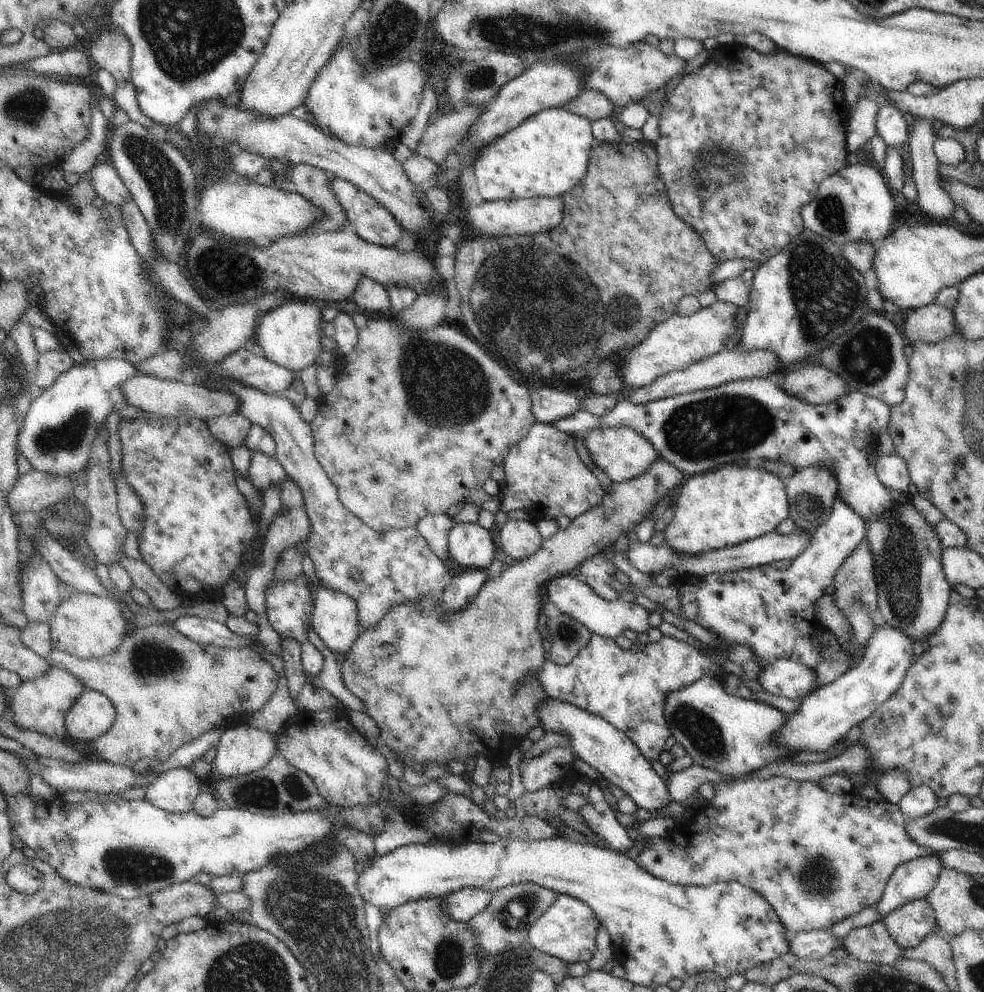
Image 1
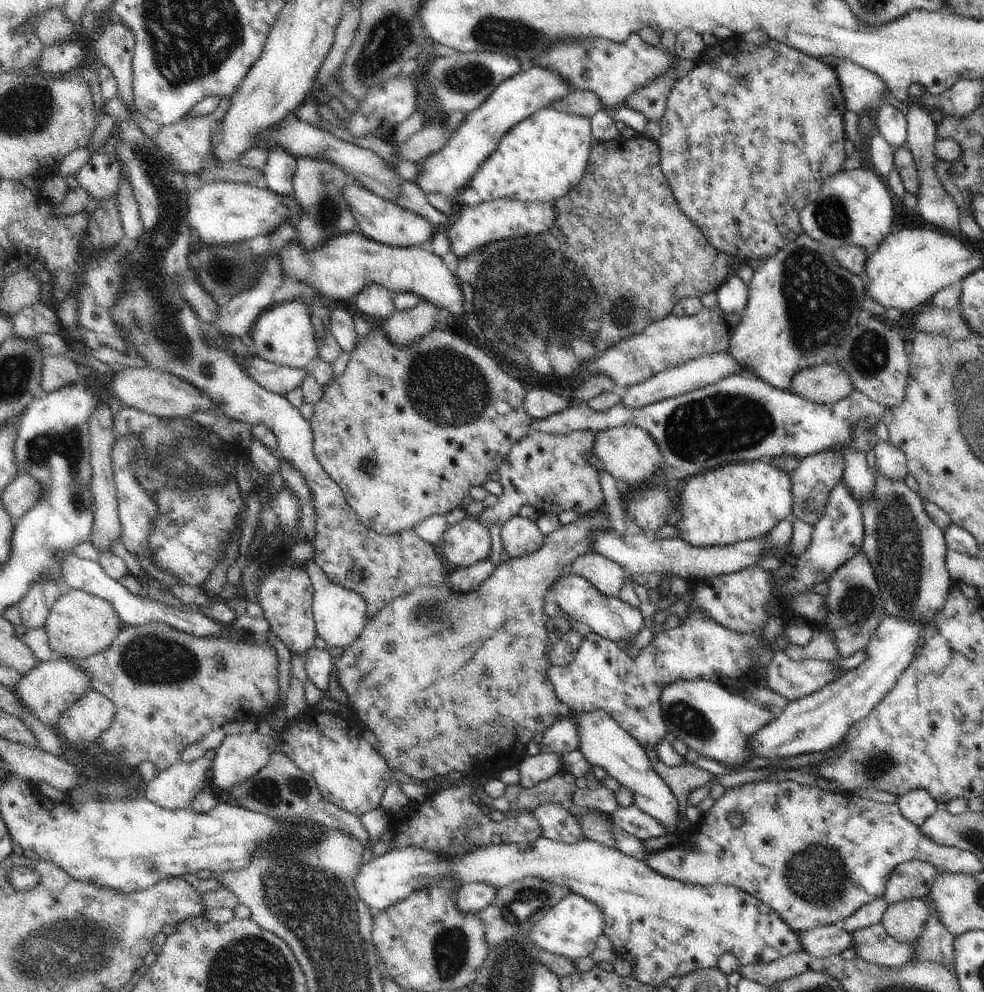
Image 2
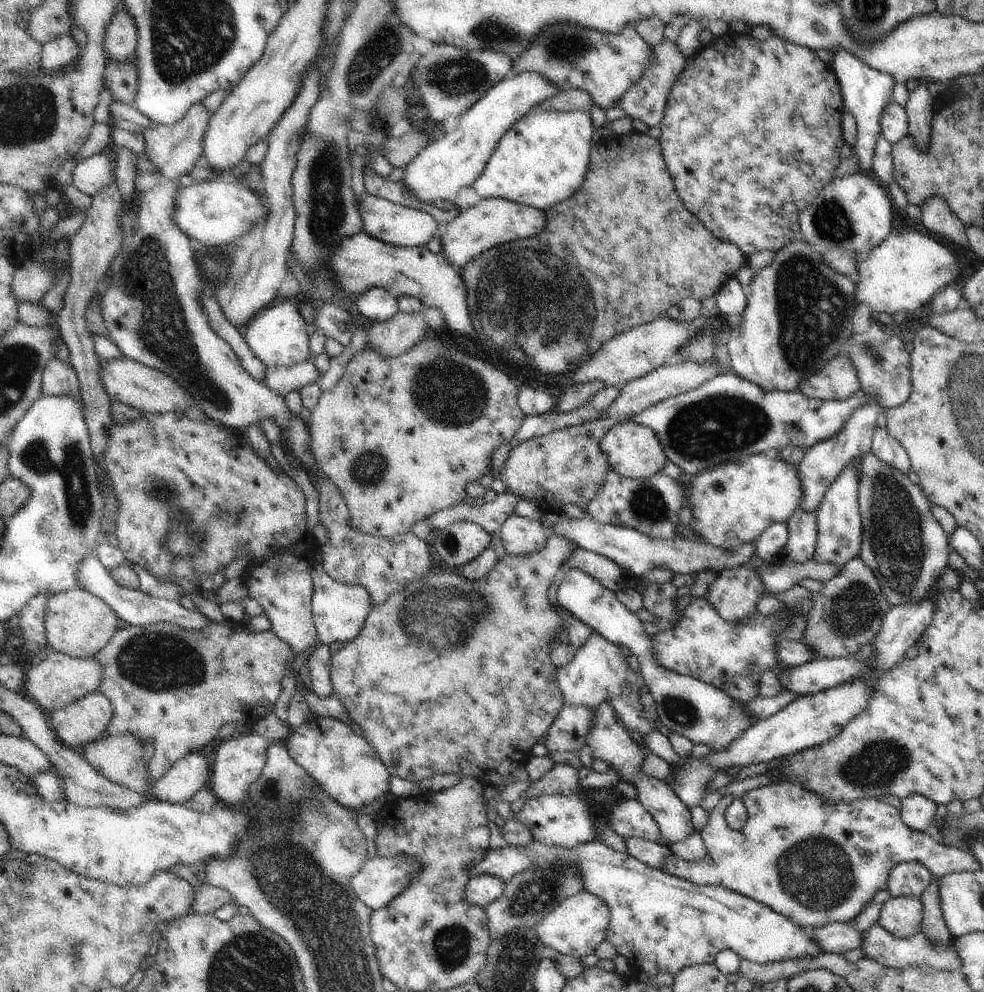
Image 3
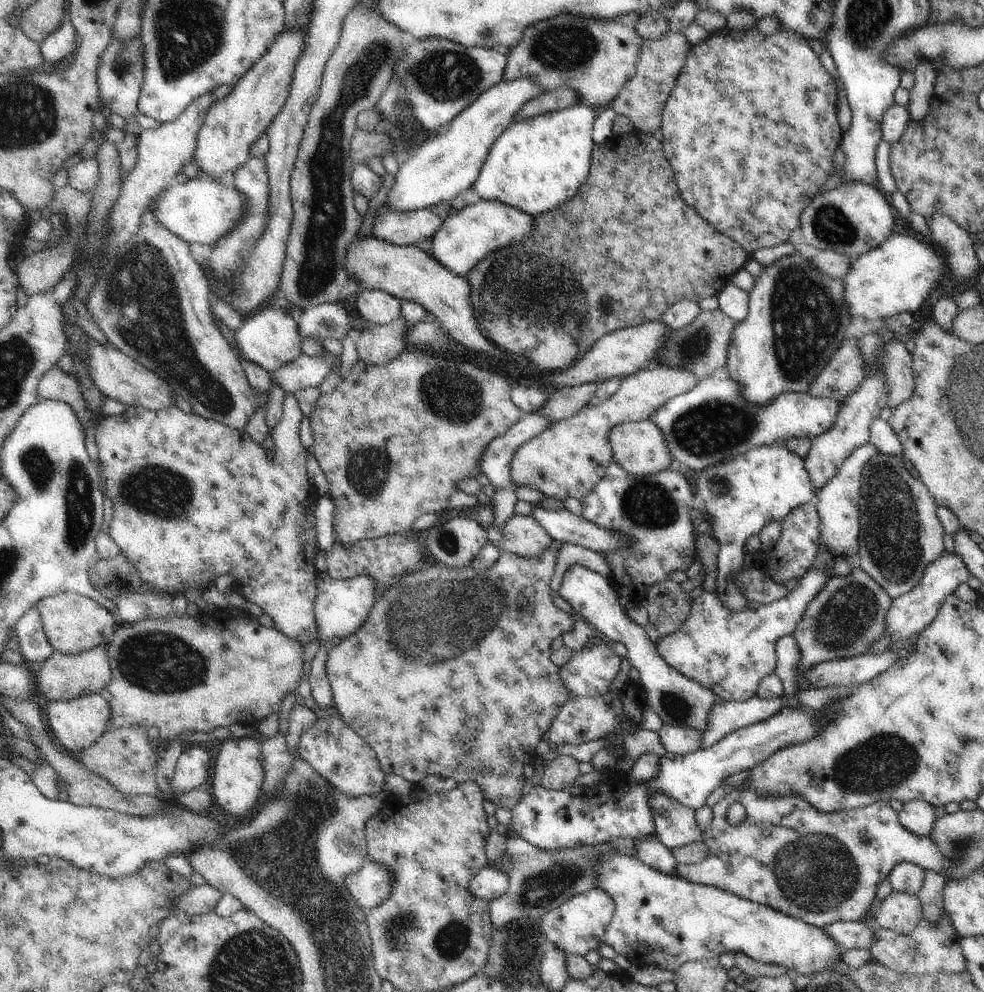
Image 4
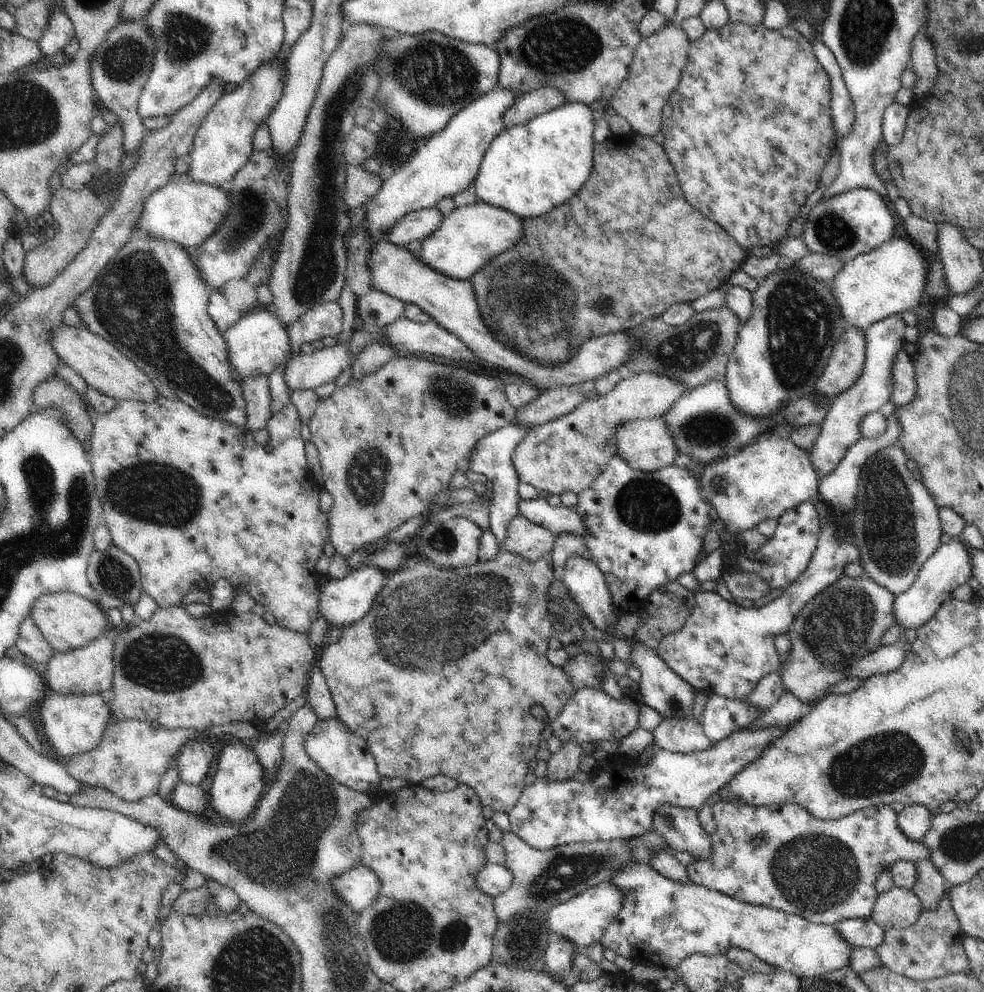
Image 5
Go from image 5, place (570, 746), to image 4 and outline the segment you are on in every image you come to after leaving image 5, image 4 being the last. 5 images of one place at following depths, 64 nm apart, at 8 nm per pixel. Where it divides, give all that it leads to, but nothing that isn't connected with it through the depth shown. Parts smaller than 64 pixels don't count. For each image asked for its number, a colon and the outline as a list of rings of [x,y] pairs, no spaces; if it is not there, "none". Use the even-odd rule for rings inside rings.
4: [[[561,752],[555,760],[547,762],[545,772],[539,780],[539,786],[543,786],[545,790],[553,790],[553,792],[565,792],[573,788],[575,778],[579,776],[577,764],[573,758],[567,756],[567,752]]]

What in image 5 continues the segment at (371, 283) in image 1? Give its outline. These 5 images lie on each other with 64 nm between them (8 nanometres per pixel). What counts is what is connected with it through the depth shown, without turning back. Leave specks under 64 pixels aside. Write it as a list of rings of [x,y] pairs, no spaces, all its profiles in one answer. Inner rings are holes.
[[[375,288],[355,300],[355,314],[365,322],[365,328],[387,328],[403,318],[403,310],[405,302]]]

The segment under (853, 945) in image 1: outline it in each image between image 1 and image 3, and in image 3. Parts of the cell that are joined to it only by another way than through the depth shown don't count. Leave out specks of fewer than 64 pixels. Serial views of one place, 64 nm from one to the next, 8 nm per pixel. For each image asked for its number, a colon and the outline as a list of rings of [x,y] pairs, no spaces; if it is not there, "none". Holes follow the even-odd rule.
2: [[[873,924],[869,928],[857,930],[851,934],[853,938],[853,950],[857,958],[885,966],[885,968],[901,968],[909,960],[913,960],[913,950],[917,944],[899,944],[889,936],[889,932],[883,928],[883,924]]]
3: [[[875,924],[875,926],[867,928],[865,932],[861,932],[861,946],[859,948],[863,950],[865,958],[875,960],[881,966],[897,968],[897,970],[903,970],[903,968],[909,968],[909,966],[931,966],[935,970],[957,972],[959,966],[961,966],[961,960],[959,960],[959,956],[957,956],[957,952],[955,952],[953,946],[949,950],[945,950],[941,946],[931,946],[929,940],[925,940],[925,936],[923,936],[921,930],[913,938],[899,940],[899,938],[893,938],[893,934],[889,934],[887,930],[883,930],[881,926]]]

